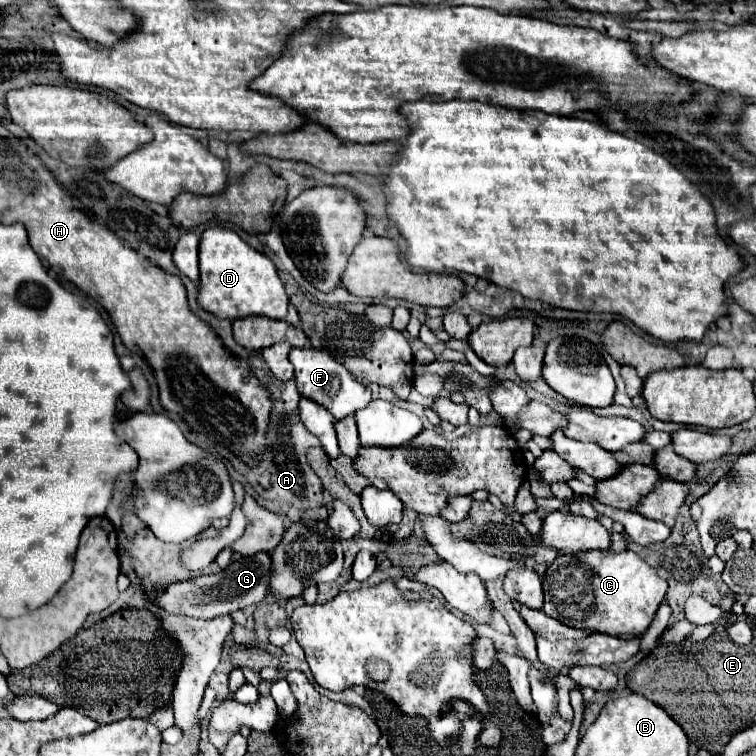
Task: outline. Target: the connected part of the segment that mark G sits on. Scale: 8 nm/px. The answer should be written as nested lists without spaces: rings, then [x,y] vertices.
[[[233,553],[229,567],[213,575],[199,575],[189,581],[171,583],[165,589],[159,589],[159,595],[153,599],[151,605],[173,615],[187,615],[197,619],[213,619],[225,613],[231,615],[233,611],[259,603],[269,595],[269,589],[267,589],[269,575],[271,575],[269,553],[257,553],[251,557],[241,557],[239,553]]]

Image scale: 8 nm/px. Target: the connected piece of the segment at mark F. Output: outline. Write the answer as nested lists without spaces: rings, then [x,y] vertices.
[[[293,347],[289,353],[289,361],[295,365],[295,381],[297,389],[303,397],[309,397],[323,405],[335,419],[343,419],[355,413],[361,407],[367,407],[371,401],[371,391],[363,383],[359,383],[343,365],[333,361],[333,355],[325,349],[313,347]]]

